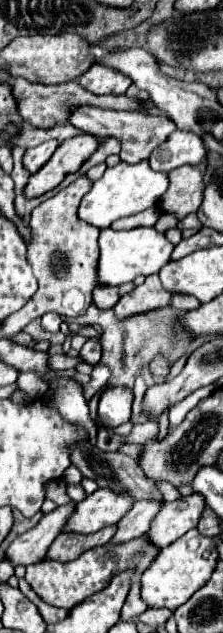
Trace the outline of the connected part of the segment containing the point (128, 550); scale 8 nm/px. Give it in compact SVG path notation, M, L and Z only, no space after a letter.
M145 537L133 539L123 545L107 543L103 547L95 547L95 549L85 551L77 561L69 561L69 563L39 561L35 565L29 565L25 579L29 581L31 589L45 603L55 605L55 607L63 607L63 609L73 609L75 605L79 605L81 601L91 597L93 593L105 589L109 585L109 581L113 579L113 575L121 573L123 569L137 569L135 575L141 577L141 573L155 561L157 553L159 553L159 549L155 545L151 545Z

